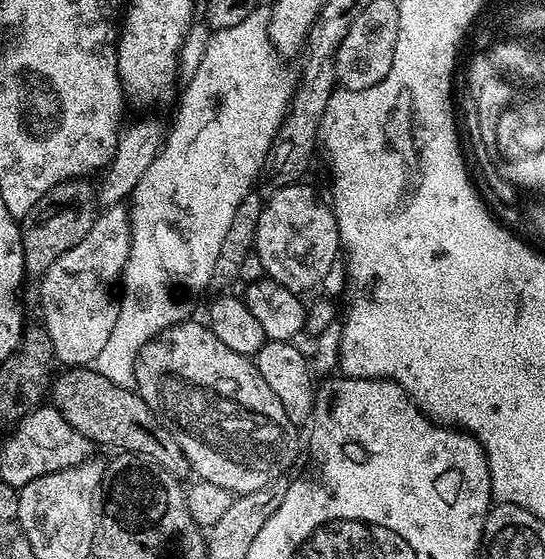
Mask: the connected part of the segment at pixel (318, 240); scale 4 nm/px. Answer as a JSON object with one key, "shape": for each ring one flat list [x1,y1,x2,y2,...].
{"shape":[[298,184,279,188,275,193,268,195,261,208,257,233,251,238,255,253,259,256,266,275,279,284,283,284,283,288,294,292,309,290,316,282,323,281,328,276,333,261,339,258,343,250,339,228,330,203,328,201,321,202,320,196,311,187,305,185]]}

